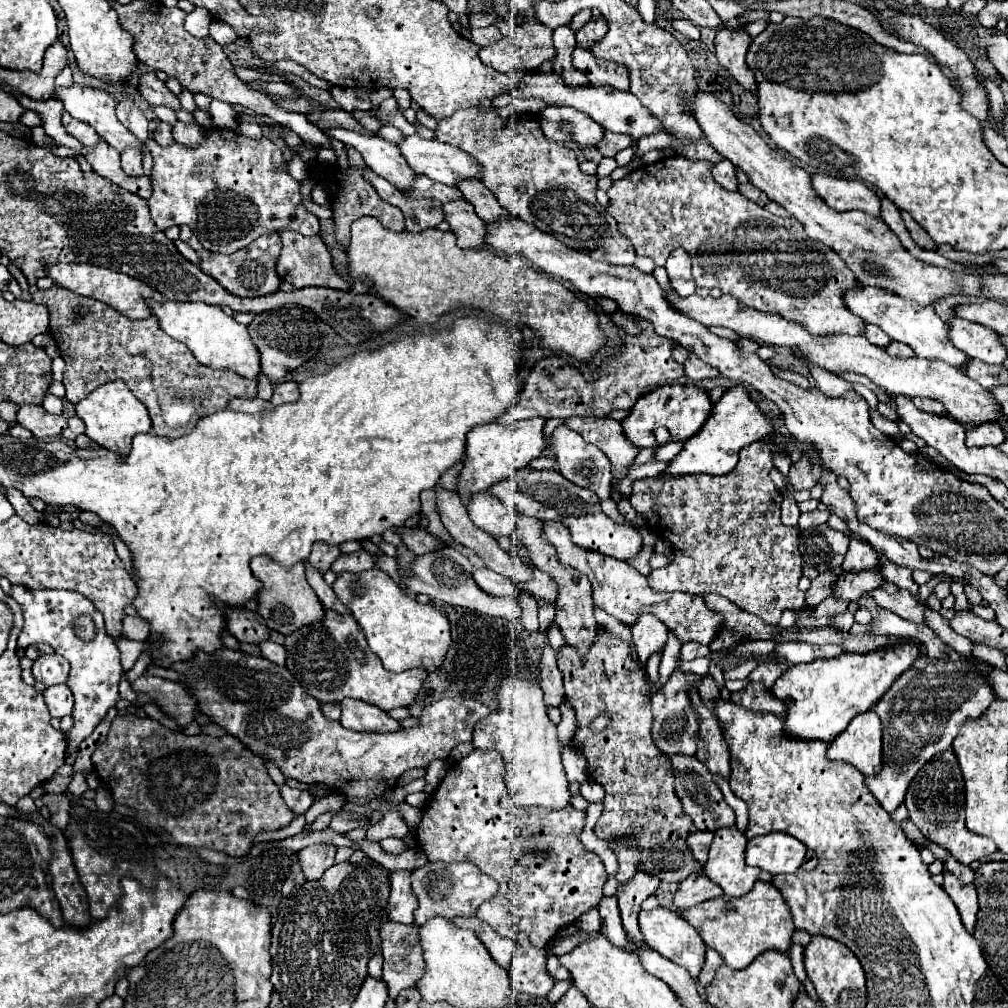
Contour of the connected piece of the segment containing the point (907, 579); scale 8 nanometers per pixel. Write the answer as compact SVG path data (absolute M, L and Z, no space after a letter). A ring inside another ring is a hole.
M878 554L878 556L880 556L880 564L878 564L880 574L882 574L886 580L894 582L896 586L910 590L912 596L918 598L918 584L912 580L912 570L910 570L910 568L904 568L904 566L898 566L898 564L890 562L888 558L882 558L882 554Z

